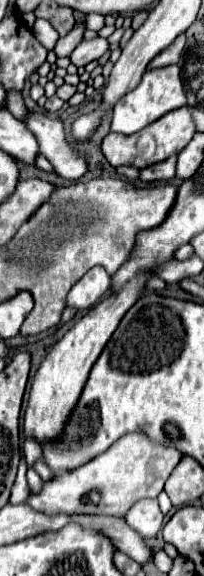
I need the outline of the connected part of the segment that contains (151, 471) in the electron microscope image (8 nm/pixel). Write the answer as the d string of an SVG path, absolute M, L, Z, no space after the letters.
M128 433L118 439L106 453L94 457L92 461L70 473L62 473L60 477L44 483L42 493L30 495L28 505L42 513L92 513L124 517L136 501L158 497L158 493L164 489L166 479L182 457L184 453L174 447L154 443L142 433Z

